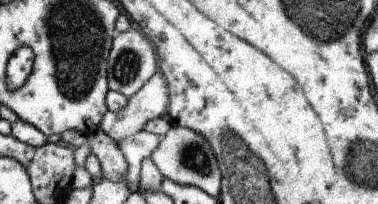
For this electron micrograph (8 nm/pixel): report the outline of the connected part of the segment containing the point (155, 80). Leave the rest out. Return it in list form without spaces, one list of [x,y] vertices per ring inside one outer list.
[[[154,73],[132,97],[120,113],[104,113],[100,129],[114,141],[124,141],[142,131],[148,121],[166,117],[168,111],[168,85],[164,75]]]

